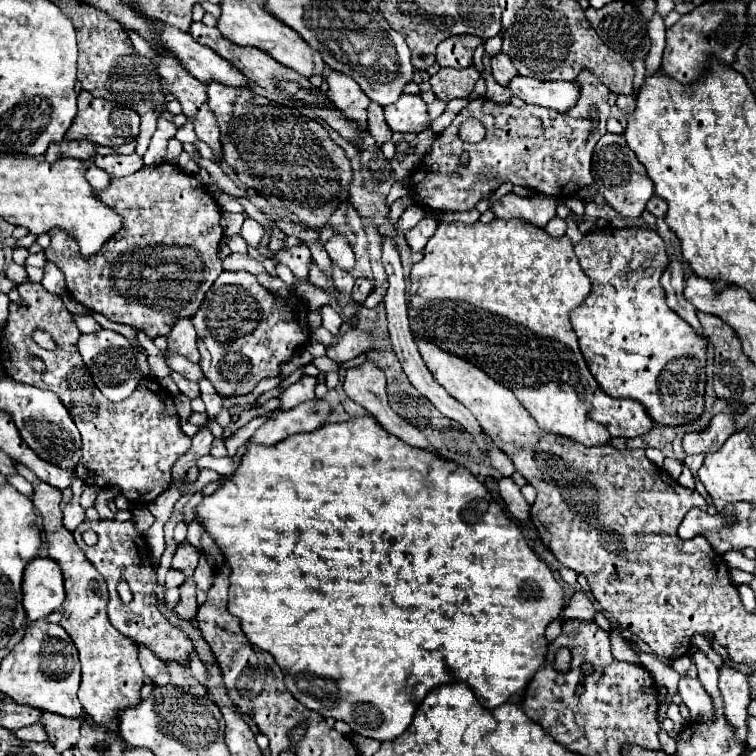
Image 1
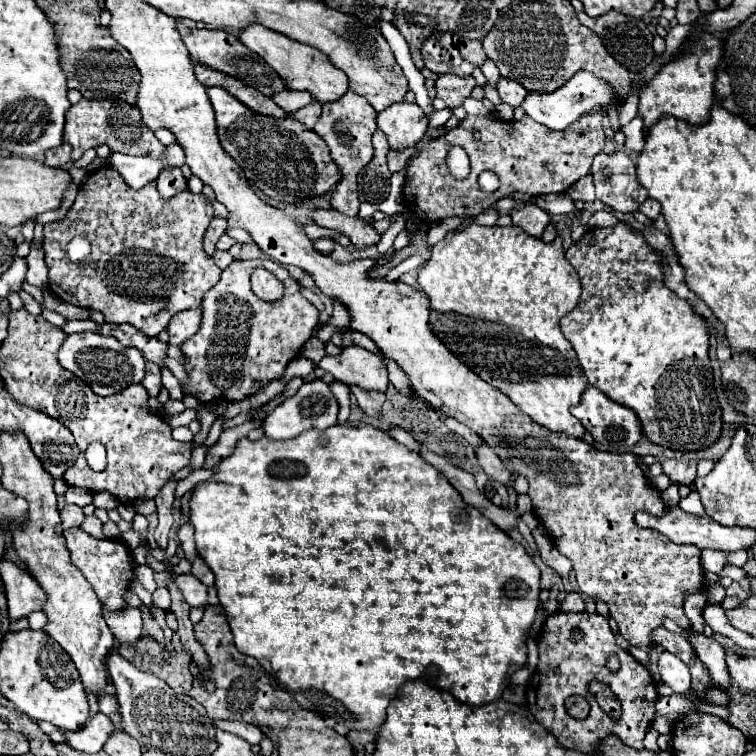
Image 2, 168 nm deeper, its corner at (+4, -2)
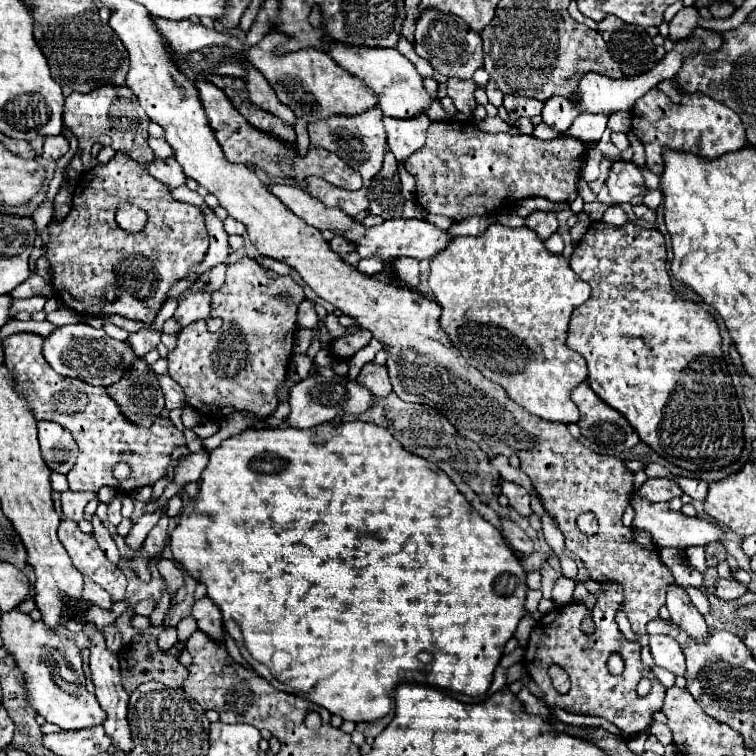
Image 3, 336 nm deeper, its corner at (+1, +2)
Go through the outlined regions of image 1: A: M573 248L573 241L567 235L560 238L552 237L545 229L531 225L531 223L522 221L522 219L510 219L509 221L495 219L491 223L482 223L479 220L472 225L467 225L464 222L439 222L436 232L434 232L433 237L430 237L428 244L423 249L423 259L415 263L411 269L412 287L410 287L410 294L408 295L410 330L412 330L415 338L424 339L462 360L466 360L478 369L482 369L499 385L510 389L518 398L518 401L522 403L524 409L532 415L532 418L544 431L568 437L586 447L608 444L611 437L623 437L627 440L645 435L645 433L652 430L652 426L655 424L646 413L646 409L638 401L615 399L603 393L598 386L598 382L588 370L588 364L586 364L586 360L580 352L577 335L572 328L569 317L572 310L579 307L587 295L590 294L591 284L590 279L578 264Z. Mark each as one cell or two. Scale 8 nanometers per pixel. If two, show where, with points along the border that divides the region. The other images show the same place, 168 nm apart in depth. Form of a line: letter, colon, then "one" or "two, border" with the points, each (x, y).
A: two, border (598, 387), (593, 394), (587, 414), (598, 422), (611, 436)

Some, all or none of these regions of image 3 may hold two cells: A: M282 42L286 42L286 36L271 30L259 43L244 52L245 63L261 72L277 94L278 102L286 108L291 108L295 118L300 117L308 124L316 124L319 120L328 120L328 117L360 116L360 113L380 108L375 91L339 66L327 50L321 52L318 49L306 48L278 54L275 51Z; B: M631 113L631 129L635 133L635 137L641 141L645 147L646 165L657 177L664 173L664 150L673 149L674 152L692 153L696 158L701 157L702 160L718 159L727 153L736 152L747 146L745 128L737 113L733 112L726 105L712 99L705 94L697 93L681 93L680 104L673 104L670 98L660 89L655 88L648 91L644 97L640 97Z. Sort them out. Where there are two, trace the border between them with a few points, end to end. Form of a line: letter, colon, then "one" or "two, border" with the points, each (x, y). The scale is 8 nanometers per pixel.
A: one
B: one

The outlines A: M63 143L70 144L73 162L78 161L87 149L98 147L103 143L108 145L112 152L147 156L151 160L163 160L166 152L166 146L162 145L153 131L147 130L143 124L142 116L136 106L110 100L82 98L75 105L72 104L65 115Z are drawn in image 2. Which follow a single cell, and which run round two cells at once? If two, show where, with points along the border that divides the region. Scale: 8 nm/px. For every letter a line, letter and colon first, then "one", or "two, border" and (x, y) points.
A: one

